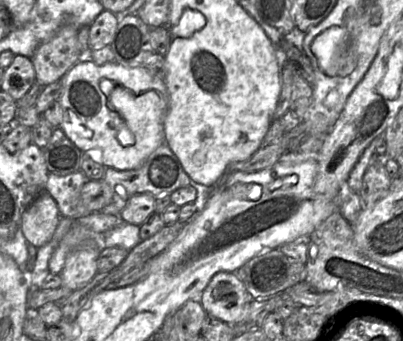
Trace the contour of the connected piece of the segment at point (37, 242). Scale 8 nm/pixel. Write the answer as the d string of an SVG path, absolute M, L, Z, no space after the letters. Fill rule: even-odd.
M43 192L23 211L19 227L27 242L40 248L52 239L60 218L57 203Z

